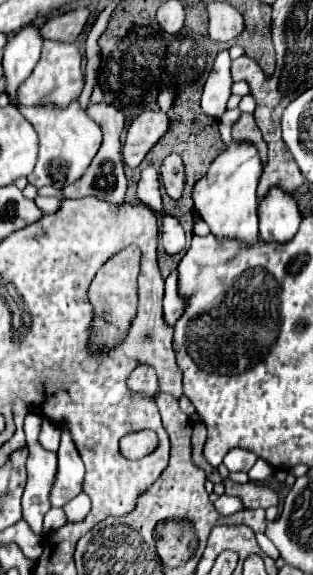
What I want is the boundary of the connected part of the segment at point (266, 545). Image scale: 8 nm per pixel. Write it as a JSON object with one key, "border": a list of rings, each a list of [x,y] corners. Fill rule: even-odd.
{"border":[[[256,533],[256,539],[258,539],[260,549],[262,549],[266,555],[270,555],[272,559],[278,559],[278,549],[274,547],[274,543],[272,543],[264,533]]]}

